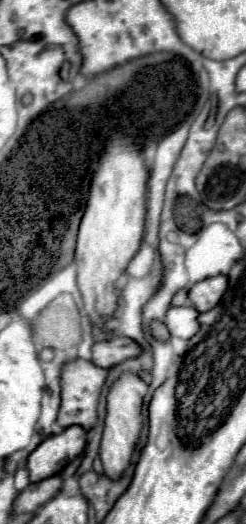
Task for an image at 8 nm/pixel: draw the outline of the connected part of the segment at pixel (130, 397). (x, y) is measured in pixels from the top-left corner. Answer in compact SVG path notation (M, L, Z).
M129 372L119 376L119 380L109 390L107 418L105 418L105 430L103 430L103 440L101 440L101 448L99 448L99 458L103 462L105 476L111 480L119 480L131 464L131 456L139 442L141 428L143 428L141 410L143 410L145 394L147 394L147 384L137 374L129 374Z

